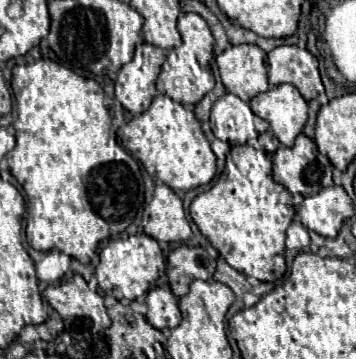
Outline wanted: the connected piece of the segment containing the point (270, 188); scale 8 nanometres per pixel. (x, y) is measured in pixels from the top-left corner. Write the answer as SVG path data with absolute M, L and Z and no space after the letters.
M248 144L234 146L226 162L230 162L228 170L220 174L216 184L192 200L190 216L234 270L262 282L276 282L286 272L284 238L294 218L292 196L288 202L288 190L274 182L272 160L264 150Z

